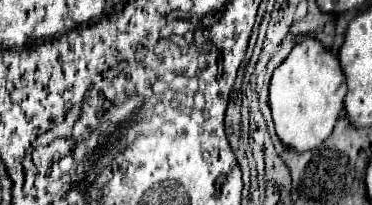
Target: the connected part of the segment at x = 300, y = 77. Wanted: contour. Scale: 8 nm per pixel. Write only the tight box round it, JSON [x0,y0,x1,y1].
[270,38,346,152]

